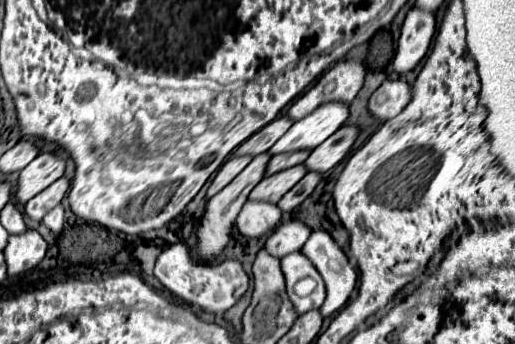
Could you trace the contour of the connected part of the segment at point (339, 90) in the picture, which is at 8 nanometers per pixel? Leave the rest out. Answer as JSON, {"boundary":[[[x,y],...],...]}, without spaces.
{"boundary":[[[343,60],[329,68],[315,86],[311,86],[303,96],[299,96],[289,108],[287,116],[299,120],[311,114],[319,104],[329,100],[351,102],[363,88],[367,66],[363,60]]]}

